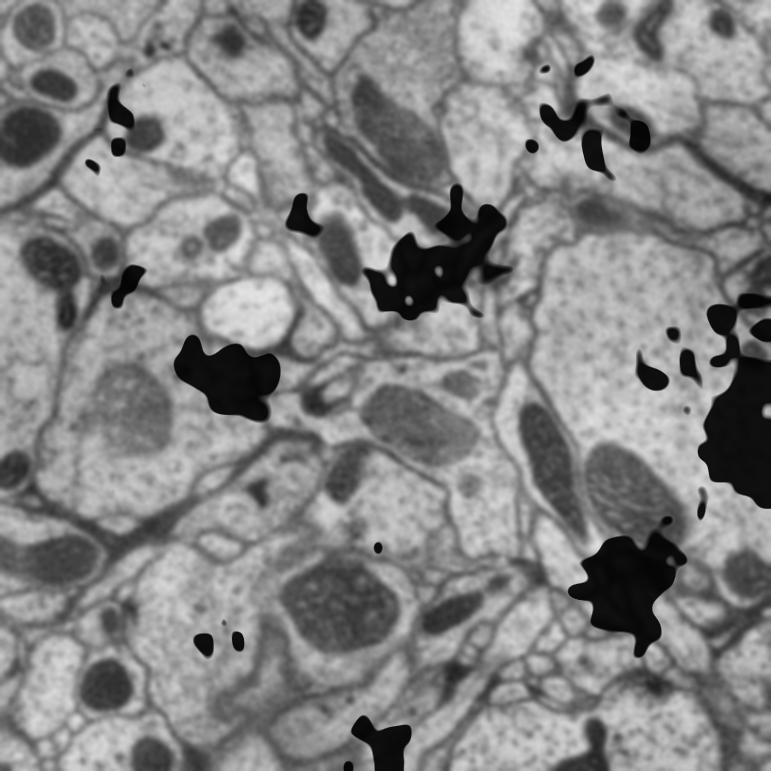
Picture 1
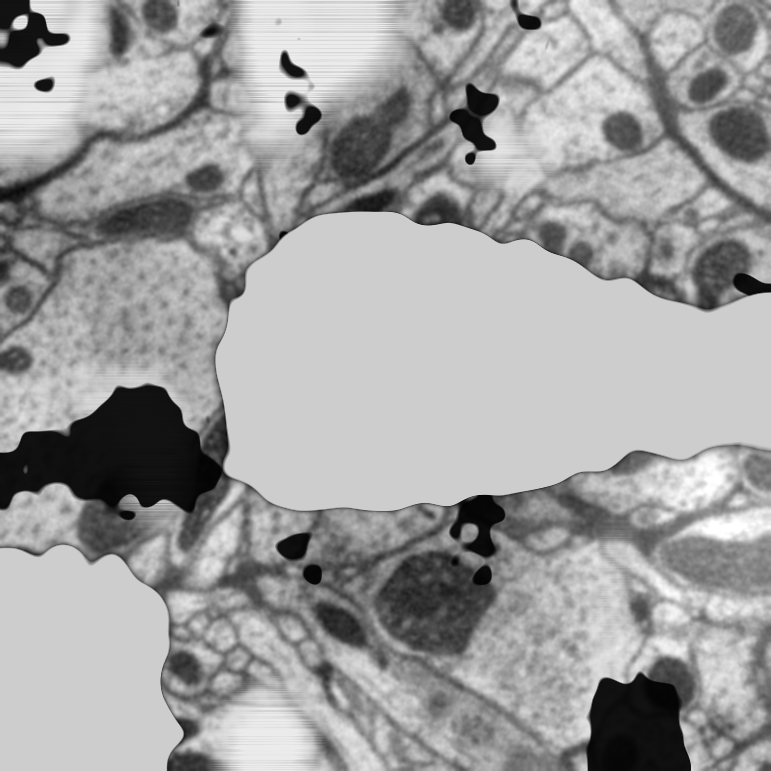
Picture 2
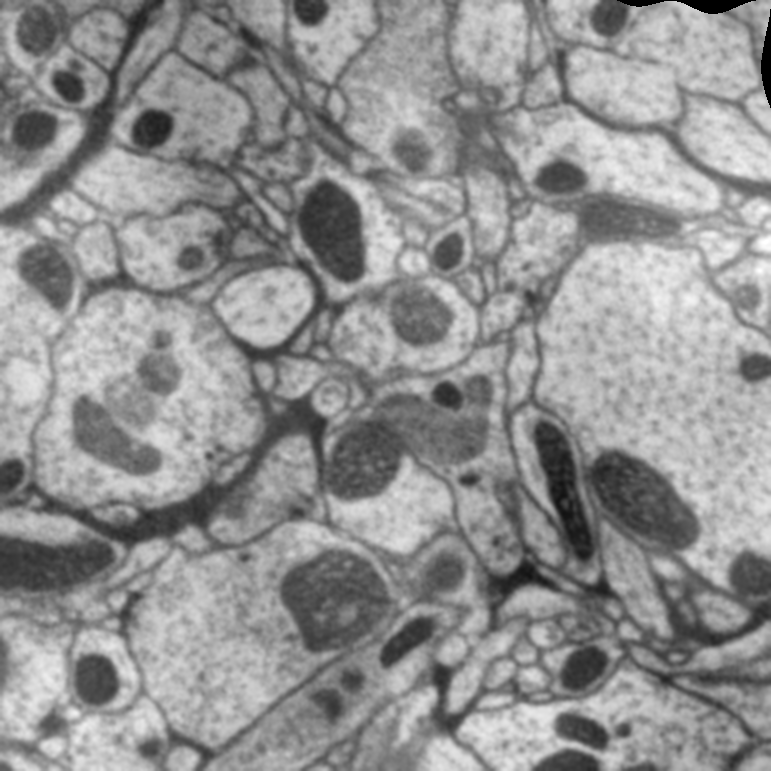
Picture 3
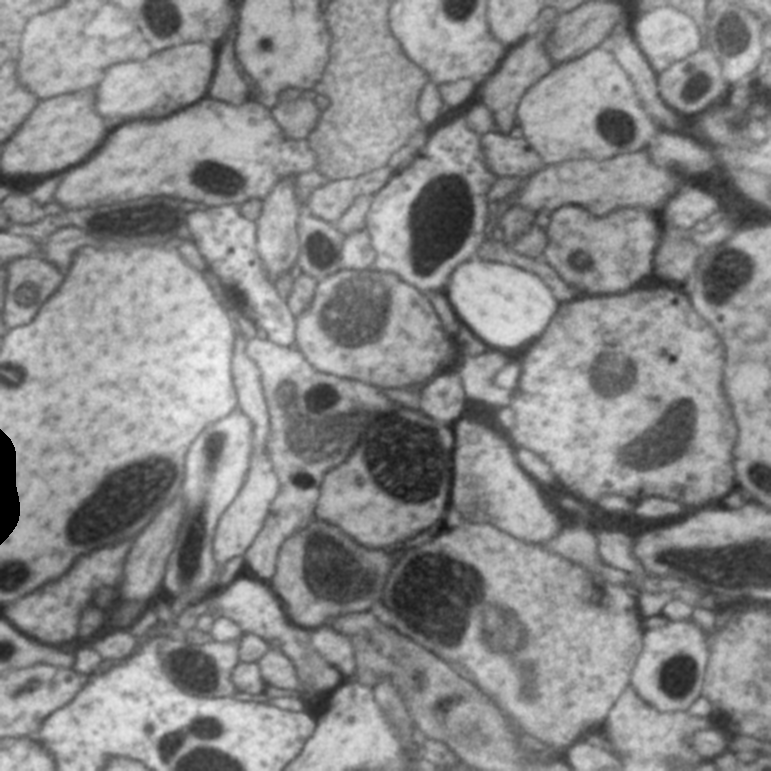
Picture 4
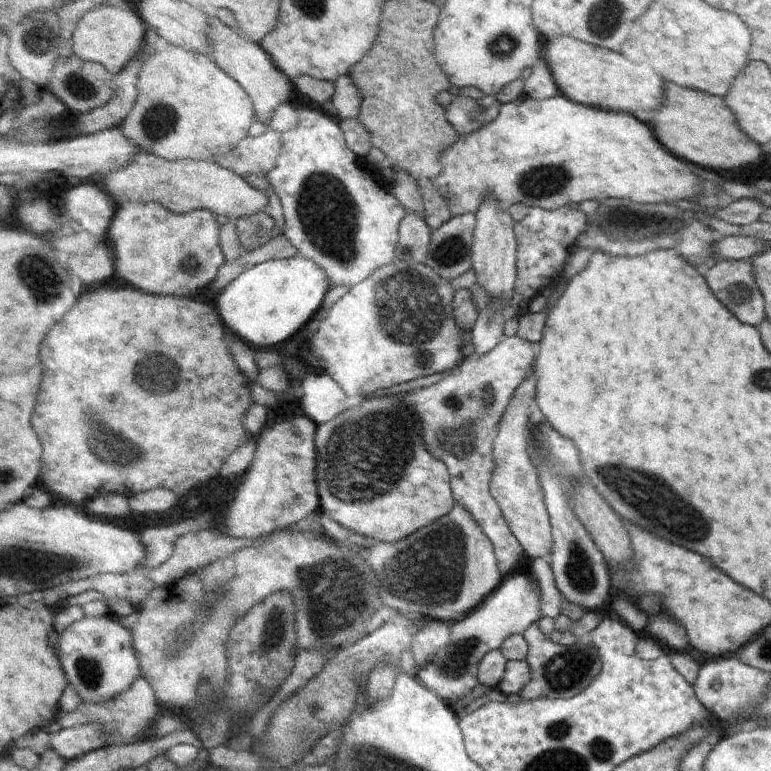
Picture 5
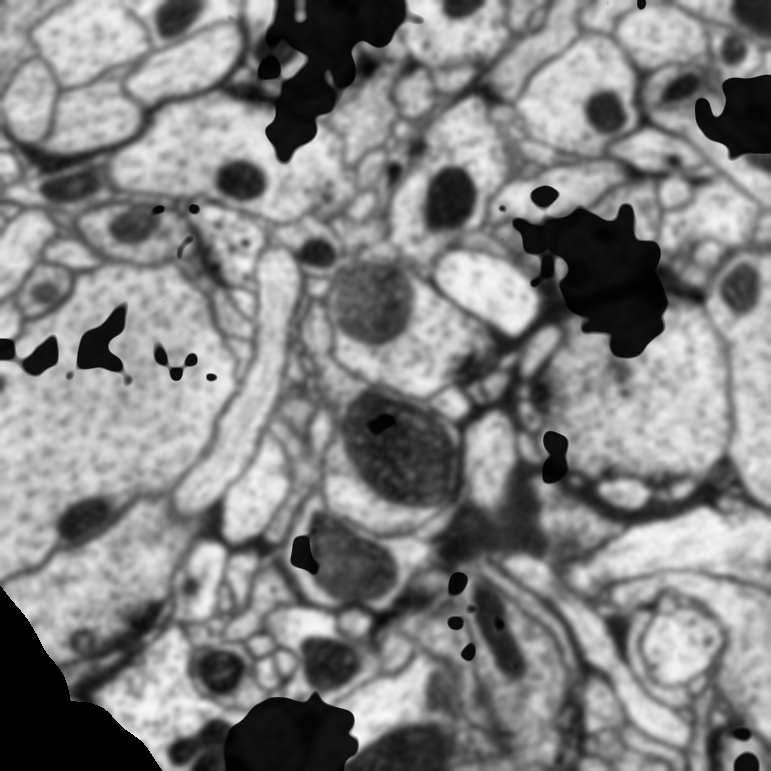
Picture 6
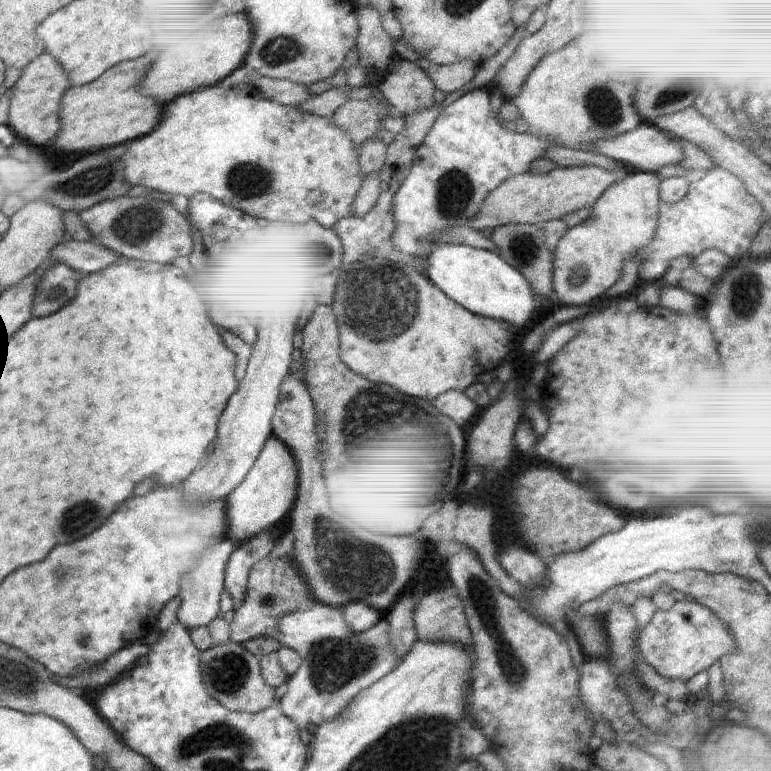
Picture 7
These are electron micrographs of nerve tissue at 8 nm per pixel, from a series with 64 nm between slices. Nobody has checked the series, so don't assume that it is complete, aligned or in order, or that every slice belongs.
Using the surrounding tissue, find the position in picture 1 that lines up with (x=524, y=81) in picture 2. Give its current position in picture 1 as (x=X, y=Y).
(x=246, y=81)

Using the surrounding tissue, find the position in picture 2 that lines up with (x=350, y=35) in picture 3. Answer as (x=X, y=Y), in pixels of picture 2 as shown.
(x=420, y=35)

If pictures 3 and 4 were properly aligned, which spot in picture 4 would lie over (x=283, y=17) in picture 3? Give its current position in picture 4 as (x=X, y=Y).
(x=487, y=17)

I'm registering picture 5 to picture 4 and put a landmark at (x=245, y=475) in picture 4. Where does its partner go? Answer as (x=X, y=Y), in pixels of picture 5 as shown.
(x=525, y=475)

